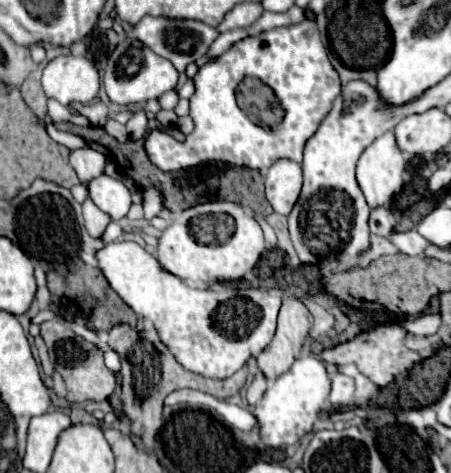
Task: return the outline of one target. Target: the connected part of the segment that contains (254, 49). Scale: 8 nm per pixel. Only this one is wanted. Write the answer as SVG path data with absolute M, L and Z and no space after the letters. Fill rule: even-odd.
M308 19L238 41L222 55L204 63L194 75L194 85L196 91L190 97L194 131L186 135L184 141L176 141L165 130L157 128L144 139L148 159L162 171L180 171L210 161L246 165L252 169L268 169L282 157L300 163L304 141L312 137L340 93L338 73L328 61L316 23ZM248 75L260 77L280 99L284 117L274 127L254 125L236 105L236 97L232 97L236 81Z

